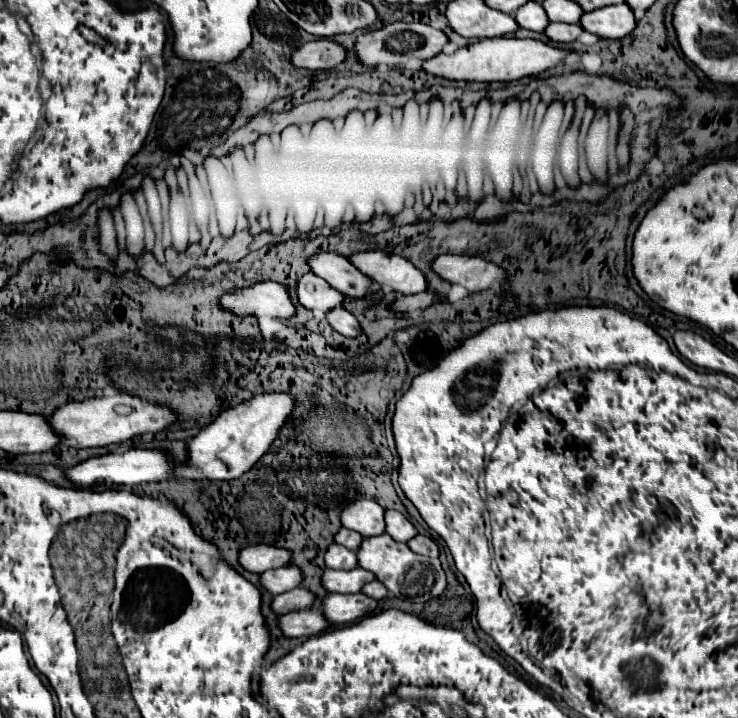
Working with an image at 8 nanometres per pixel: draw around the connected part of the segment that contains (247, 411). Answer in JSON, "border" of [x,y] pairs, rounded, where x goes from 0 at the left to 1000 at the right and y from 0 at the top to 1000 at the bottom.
{"border":[[[354,546],[343,554],[305,571],[291,588],[275,596],[256,616],[256,646],[237,652],[237,666],[272,666],[280,669],[318,669],[332,660],[375,613],[378,602],[394,588],[400,571],[400,552],[392,546]]]}

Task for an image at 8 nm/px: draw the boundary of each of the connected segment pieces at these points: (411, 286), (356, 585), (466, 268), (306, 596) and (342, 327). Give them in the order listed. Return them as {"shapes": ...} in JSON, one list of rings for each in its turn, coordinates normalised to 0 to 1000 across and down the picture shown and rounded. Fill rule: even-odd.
{"shapes":[[[[519,348],[486,351],[473,357],[473,362],[497,384],[503,384],[516,398],[530,398],[535,407],[549,412],[568,409],[581,401],[576,382],[562,373],[554,362]]],[[[478,791],[478,794],[440,794],[435,808],[443,825],[481,827],[489,825],[489,819],[505,811],[508,805],[511,802],[505,802],[505,797],[495,797],[492,791]]],[[[598,354],[587,365],[587,376],[606,393],[630,398],[636,407],[652,407],[687,390],[687,379],[671,365],[630,354]]],[[[400,819],[392,825],[383,825],[378,830],[370,833],[367,847],[375,855],[386,855],[386,852],[400,852],[400,850],[411,850],[419,847],[427,838],[427,827],[413,822],[413,819]]],[[[454,429],[454,432],[443,435],[443,446],[451,454],[451,460],[457,460],[465,468],[478,471],[478,468],[486,468],[489,465],[486,446],[476,435],[470,435],[467,429]]]]}

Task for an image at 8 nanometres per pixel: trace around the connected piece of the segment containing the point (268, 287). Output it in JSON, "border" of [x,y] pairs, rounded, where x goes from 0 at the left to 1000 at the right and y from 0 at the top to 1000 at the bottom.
{"border":[[[354,393],[340,401],[316,404],[299,415],[299,426],[321,435],[321,440],[364,440],[364,443],[397,443],[402,437],[392,401],[378,393]]]}

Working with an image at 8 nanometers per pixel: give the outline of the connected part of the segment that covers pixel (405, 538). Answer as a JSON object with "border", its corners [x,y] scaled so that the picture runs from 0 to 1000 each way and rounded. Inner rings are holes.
{"border":[[[538,710],[522,713],[522,730],[524,730],[524,744],[530,744],[538,755],[554,755],[560,747],[565,747],[565,735]]]}

